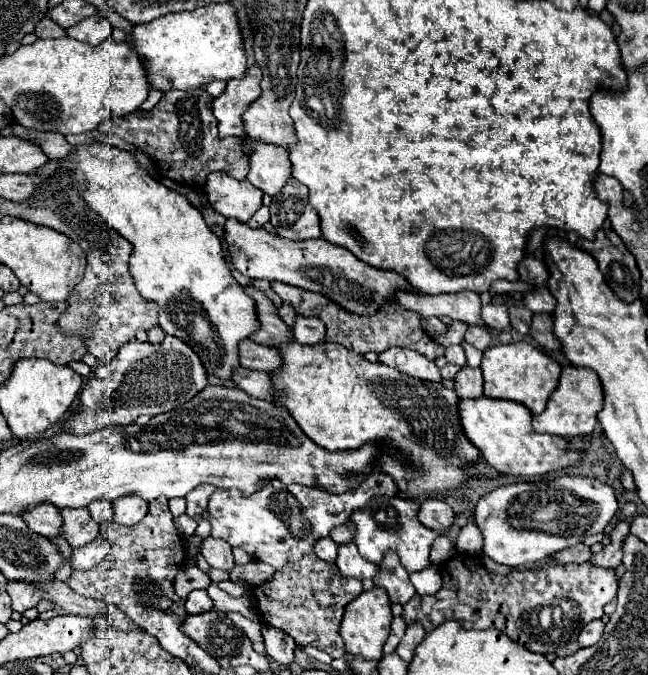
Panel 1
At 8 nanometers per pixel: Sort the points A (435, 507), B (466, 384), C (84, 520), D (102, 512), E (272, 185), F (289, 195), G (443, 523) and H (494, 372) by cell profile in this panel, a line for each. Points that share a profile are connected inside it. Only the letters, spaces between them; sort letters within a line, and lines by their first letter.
A G
B
C
D
E
F
H

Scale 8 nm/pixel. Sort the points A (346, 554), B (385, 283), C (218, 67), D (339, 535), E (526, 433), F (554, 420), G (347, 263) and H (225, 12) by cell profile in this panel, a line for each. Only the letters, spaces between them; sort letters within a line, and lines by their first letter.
A
B G
C H
D
E
F

